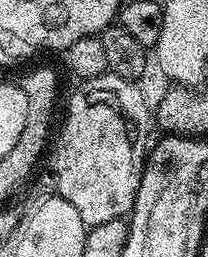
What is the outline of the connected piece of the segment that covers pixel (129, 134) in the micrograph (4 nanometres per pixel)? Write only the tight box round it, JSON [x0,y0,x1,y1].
[55,71,153,227]

